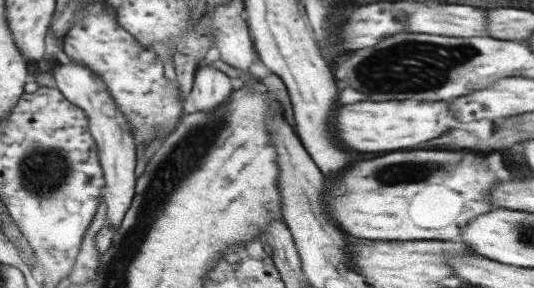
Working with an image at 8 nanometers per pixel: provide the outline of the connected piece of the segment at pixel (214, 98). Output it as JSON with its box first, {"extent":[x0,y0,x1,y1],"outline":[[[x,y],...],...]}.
{"extent":[190,63,231,112],"outline":[[[201,63],[194,76],[190,94],[193,106],[199,112],[211,112],[231,97],[231,80],[229,75],[217,70],[211,64]]]}

